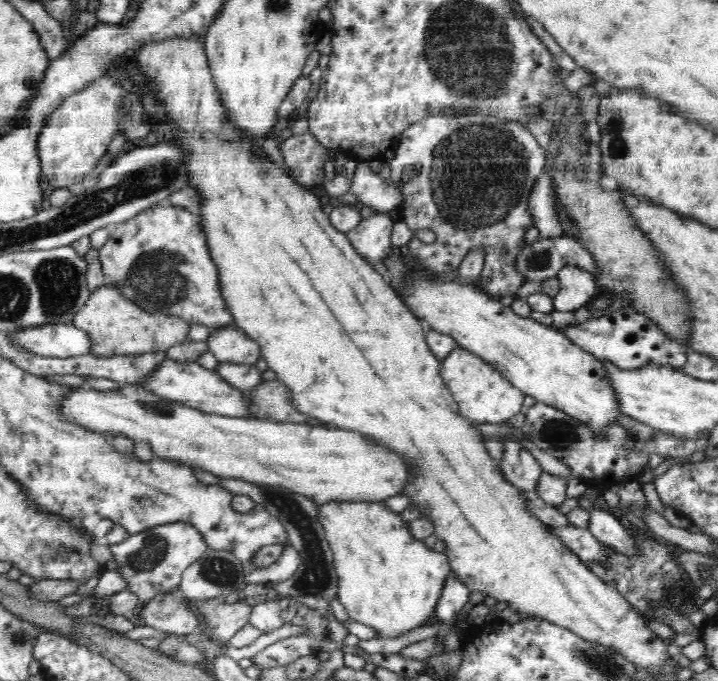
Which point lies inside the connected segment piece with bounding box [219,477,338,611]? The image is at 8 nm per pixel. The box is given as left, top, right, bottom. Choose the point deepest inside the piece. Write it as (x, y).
(315, 584)

